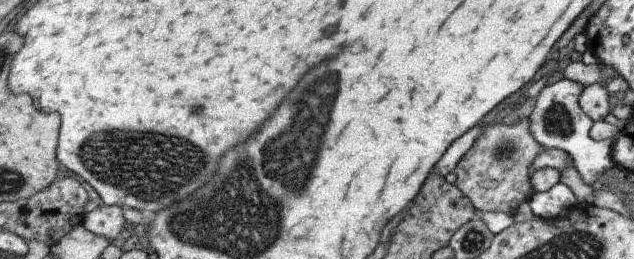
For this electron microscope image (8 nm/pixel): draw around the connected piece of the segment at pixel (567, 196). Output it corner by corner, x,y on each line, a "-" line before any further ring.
564,184
554,185
545,193
532,193
527,201
536,217
550,220
580,205
574,191

